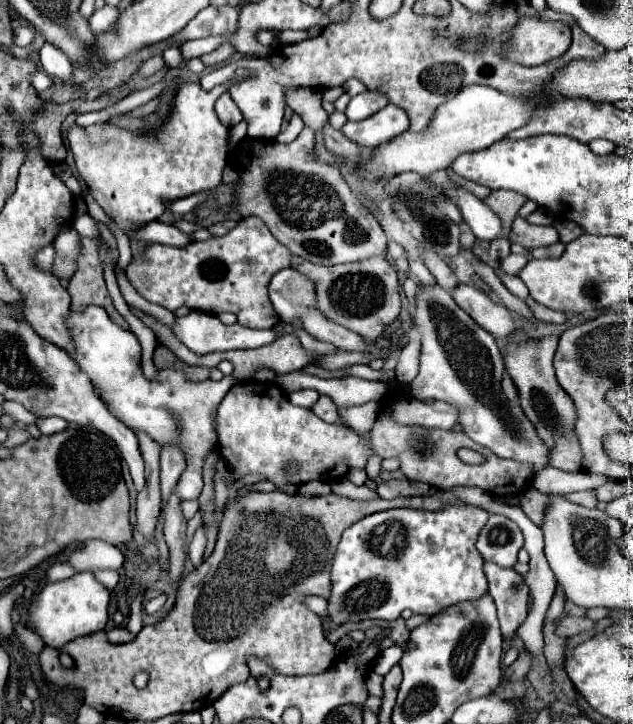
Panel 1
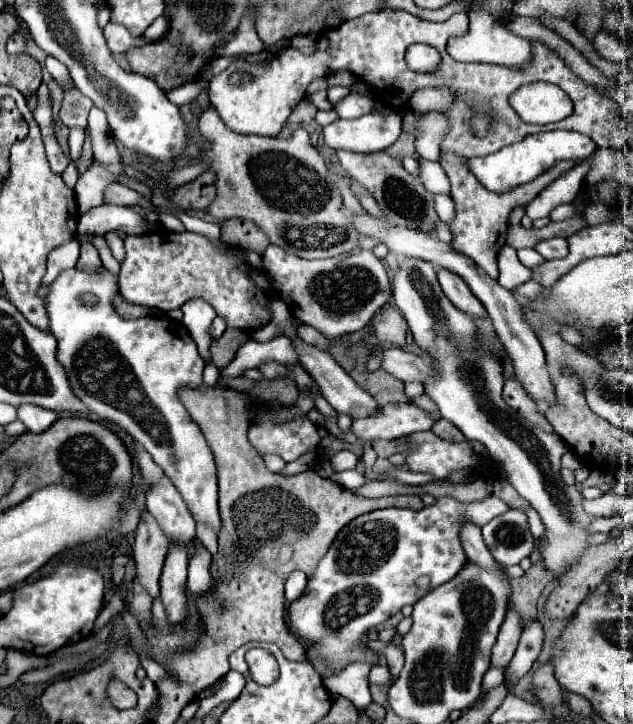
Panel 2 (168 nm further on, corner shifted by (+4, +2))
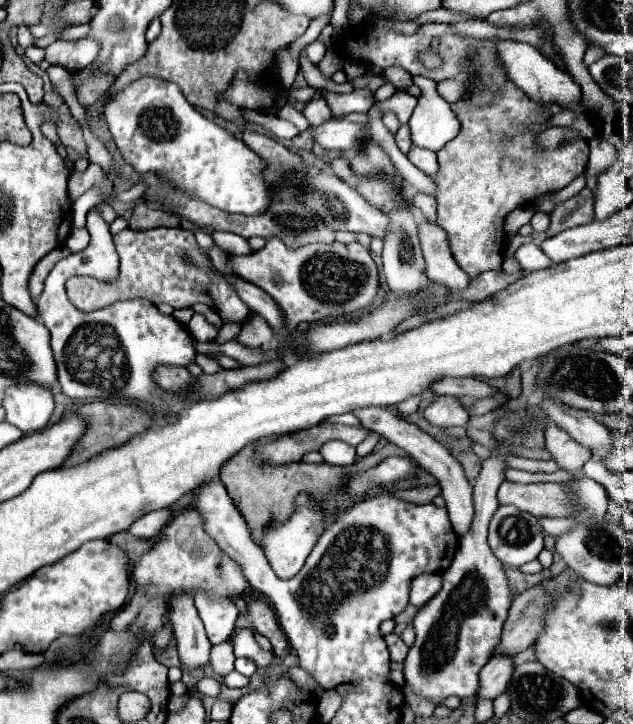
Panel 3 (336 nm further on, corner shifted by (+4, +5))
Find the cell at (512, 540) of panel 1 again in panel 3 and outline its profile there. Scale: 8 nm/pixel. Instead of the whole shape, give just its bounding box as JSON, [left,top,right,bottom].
[488,506,544,568]

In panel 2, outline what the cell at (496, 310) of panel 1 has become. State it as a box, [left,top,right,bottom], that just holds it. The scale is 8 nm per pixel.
[438,269,488,319]

